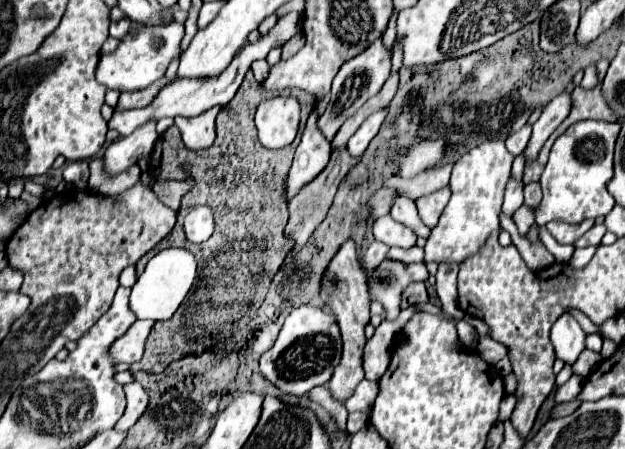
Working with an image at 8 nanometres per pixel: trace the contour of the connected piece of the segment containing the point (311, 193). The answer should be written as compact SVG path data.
M346 146L344 148L334 148L332 154L330 154L330 162L328 166L312 180L308 182L288 204L288 210L290 210L290 220L288 220L288 236L292 236L296 240L296 248L294 252L298 252L300 246L304 246L308 242L308 238L312 236L312 232L320 226L320 222L326 218L328 214L328 208L334 200L334 194L338 190L338 184L342 182L342 178L360 162L360 158L354 158L348 154Z

